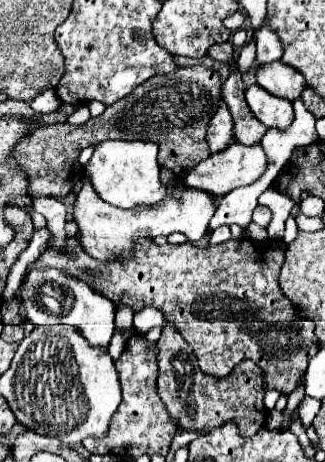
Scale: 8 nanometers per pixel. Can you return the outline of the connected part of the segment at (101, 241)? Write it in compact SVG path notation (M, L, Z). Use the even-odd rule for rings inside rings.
M83 184L79 190L79 196L75 198L75 210L73 220L79 226L79 242L83 250L101 262L123 262L129 260L135 248L135 242L139 238L155 238L155 236L169 236L173 232L183 232L189 242L197 242L205 236L207 220L211 218L211 212L215 212L217 202L215 198L207 196L207 192L189 192L189 188L183 190L183 198L175 200L171 194L167 194L167 200L159 204L159 208L115 208L111 204L103 204L99 196L95 196L95 190L91 184Z

